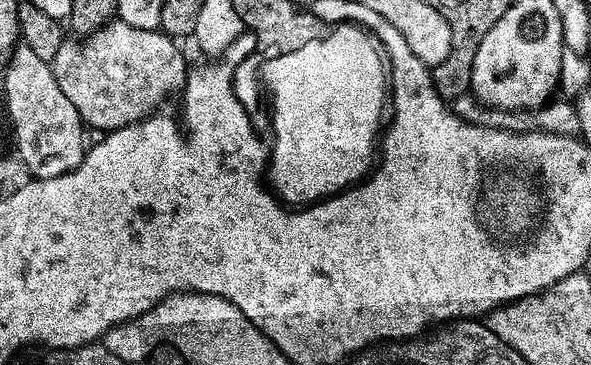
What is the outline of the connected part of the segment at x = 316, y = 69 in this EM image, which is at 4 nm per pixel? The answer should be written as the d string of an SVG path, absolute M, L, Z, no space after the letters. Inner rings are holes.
M335 24L329 36L325 36L323 40L318 40L315 46L308 46L305 52L301 52L301 82L299 84L291 84L291 82L281 82L281 88L277 90L281 98L277 98L276 118L269 123L269 130L275 133L275 143L272 141L269 146L269 186L272 191L275 190L280 199L288 207L302 208L306 205L314 204L322 201L326 197L332 197L337 193L355 185L359 174L365 170L367 162L369 162L369 154L371 154L371 144L373 144L373 134L377 128L377 120L379 120L379 110L381 110L381 92L383 92L383 76L381 76L381 66L379 60L375 56L373 45L364 41L362 36L363 27L354 24Z

